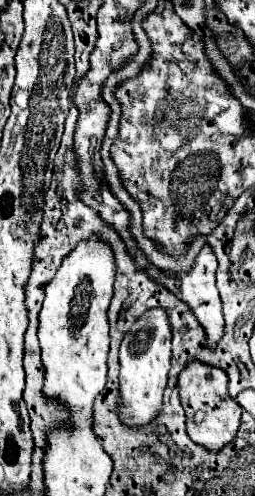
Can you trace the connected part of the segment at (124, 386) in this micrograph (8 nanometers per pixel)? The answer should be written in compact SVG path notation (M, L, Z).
M164 309L146 311L124 335L120 345L120 399L118 415L128 427L144 427L162 411L162 391L170 369L170 323Z

